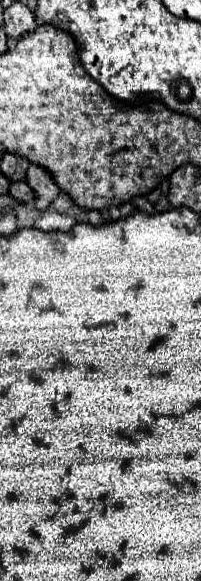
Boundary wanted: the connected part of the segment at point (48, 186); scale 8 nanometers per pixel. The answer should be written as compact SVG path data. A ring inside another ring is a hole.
M29 165L27 183L35 191L35 209L39 211L45 211L53 203L53 199L59 195L59 187L51 179L51 175L37 165Z

